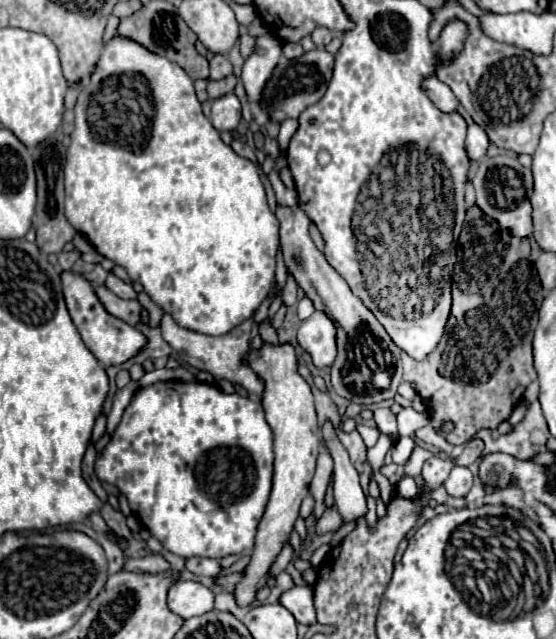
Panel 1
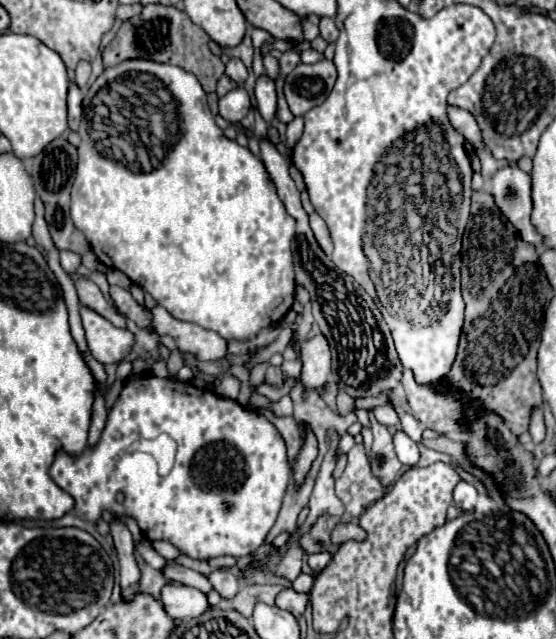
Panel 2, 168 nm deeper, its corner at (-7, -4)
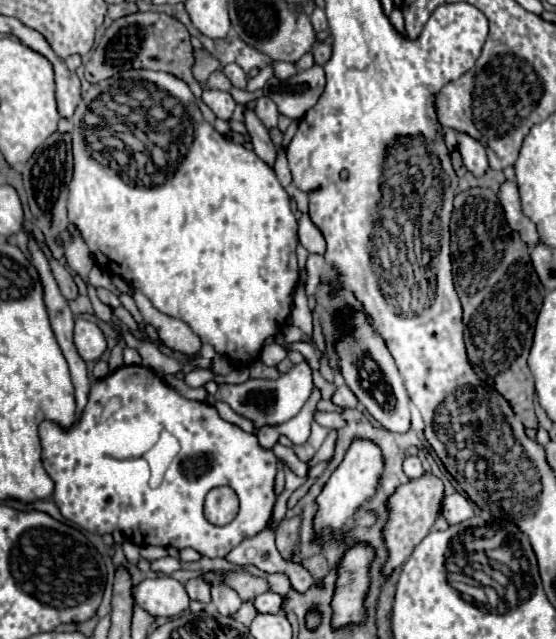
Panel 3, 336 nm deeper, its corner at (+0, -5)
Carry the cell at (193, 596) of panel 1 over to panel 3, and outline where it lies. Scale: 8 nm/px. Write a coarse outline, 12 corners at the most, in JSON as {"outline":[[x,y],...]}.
{"outline":[[167,576],[133,588],[137,606],[159,618],[179,616],[191,602]]}

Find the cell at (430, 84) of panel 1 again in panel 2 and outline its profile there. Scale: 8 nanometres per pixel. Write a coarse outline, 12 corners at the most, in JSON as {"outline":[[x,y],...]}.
{"outline":[[448,107],[452,127],[476,151],[484,141],[472,113]]}

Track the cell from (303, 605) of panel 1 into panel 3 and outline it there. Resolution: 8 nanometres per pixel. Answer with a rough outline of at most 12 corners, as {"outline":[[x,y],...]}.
{"outline":[[275,592],[255,598],[257,612],[277,614],[283,598]]}

